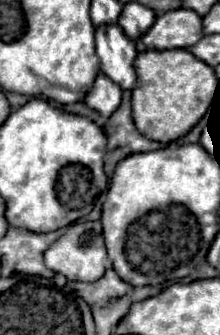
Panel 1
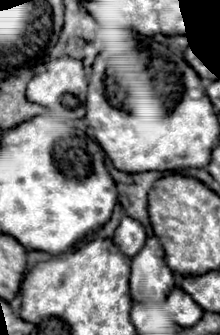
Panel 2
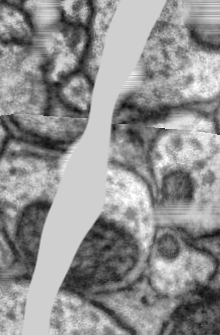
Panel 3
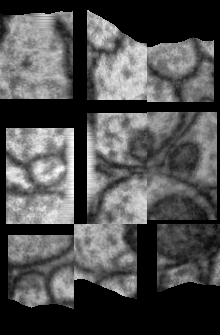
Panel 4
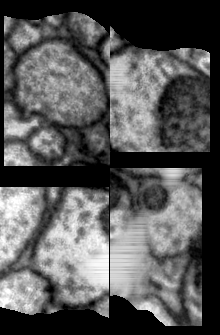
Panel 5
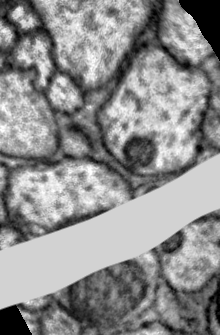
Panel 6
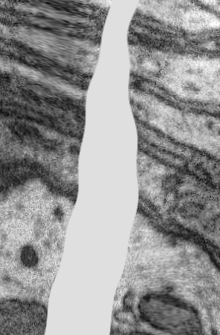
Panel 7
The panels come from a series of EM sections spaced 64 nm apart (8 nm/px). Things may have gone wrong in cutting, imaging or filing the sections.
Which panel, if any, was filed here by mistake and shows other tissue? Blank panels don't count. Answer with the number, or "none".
7

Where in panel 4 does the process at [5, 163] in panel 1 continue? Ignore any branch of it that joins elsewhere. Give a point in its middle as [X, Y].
[135, 91]

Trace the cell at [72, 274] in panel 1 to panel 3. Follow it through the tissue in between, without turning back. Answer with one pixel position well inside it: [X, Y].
[174, 267]

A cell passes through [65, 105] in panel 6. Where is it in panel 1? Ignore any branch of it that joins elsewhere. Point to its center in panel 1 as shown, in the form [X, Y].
[104, 96]

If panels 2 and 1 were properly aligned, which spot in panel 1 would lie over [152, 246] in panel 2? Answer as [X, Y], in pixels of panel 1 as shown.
[125, 81]

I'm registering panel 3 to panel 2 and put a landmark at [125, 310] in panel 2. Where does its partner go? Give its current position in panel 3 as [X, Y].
[97, 20]

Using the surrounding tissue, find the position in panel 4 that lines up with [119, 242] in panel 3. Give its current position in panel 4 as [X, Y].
[164, 212]

